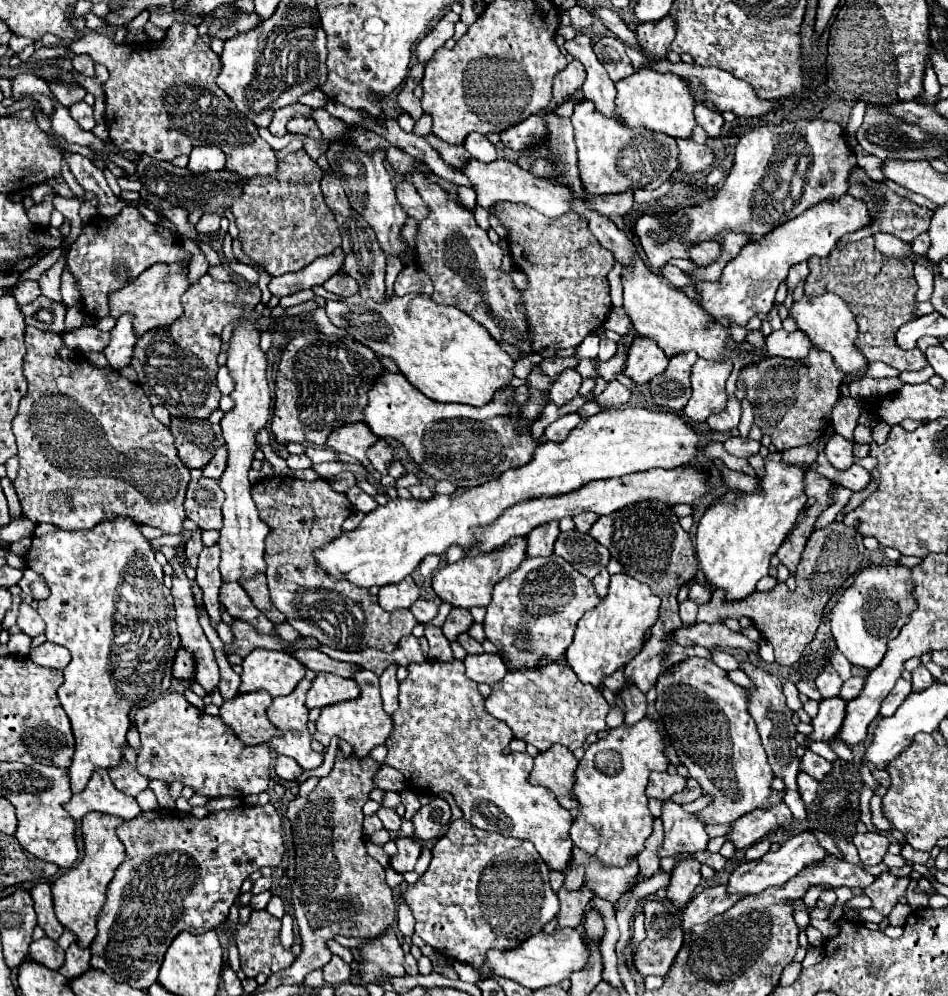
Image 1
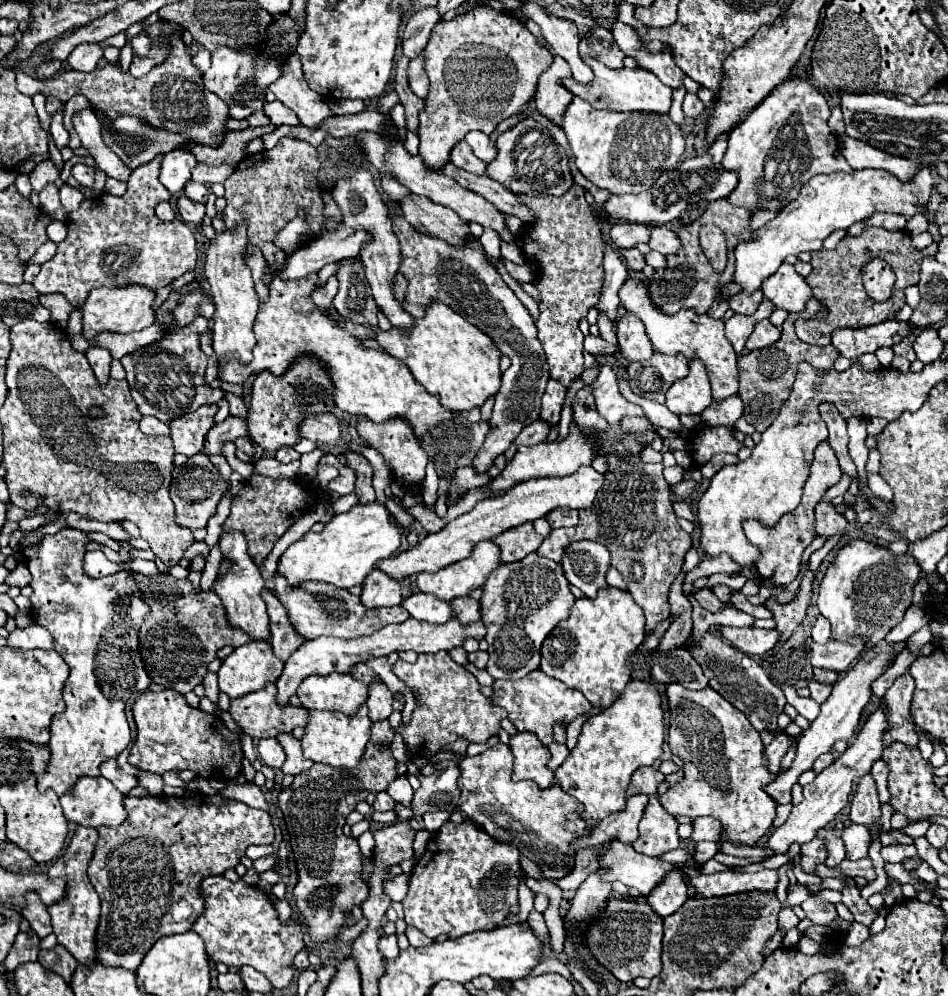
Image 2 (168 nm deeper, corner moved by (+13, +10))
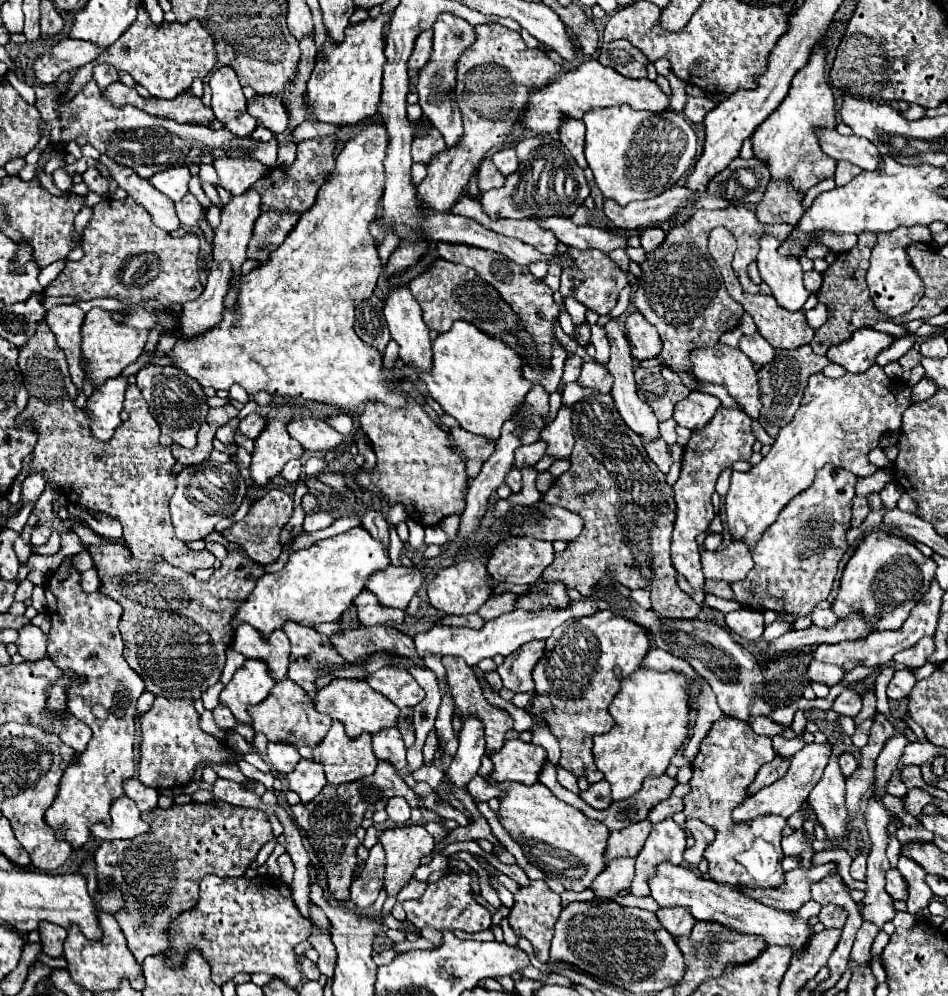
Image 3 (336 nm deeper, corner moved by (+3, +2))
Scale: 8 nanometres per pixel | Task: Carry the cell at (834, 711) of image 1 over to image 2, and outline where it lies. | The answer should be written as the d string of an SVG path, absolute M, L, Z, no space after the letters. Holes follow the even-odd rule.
M779 733L777 739L773 739L771 745L765 747L765 759L767 759L767 769L777 775L781 771L781 757L787 753L787 747L791 745L791 739L795 737L789 737L785 733Z

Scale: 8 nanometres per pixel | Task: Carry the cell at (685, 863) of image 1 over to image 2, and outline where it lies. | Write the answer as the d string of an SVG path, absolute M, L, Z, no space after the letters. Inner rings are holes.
M671 871L663 883L647 897L647 903L659 917L673 915L683 903L687 901L687 887L683 883L683 877L677 871Z

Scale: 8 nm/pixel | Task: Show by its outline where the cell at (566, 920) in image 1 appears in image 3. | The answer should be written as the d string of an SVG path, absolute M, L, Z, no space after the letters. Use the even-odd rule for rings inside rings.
M641 821L641 823L635 823L633 827L613 831L605 847L605 863L617 857L637 857L649 831L651 831L649 821Z

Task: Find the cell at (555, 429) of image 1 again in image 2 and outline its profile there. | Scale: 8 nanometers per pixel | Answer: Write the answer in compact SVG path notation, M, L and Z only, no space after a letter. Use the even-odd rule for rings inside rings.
M537 419L535 423L527 425L513 443L515 445L537 445L537 443L541 443L549 435L549 429L551 427L547 427L547 423L543 423L541 419Z

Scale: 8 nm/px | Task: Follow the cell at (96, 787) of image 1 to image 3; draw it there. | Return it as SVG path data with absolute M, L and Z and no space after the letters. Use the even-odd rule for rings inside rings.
M123 795L121 799L113 801L111 825L93 823L89 829L91 835L99 839L133 839L135 835L149 831L149 825L141 821L141 811L137 805L127 795Z

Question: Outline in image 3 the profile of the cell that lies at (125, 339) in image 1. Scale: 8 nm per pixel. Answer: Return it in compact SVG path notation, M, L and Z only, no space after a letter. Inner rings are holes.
M123 375L107 379L105 383L95 387L93 395L87 401L87 407L95 415L91 419L91 431L101 441L111 439L115 427L121 423L119 413L123 409L125 387L127 387L127 379Z

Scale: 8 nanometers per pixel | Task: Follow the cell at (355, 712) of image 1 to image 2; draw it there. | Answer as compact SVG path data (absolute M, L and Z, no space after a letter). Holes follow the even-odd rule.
M363 705L363 711L357 711L355 717L339 715L333 711L311 711L311 719L301 741L303 755L307 755L307 759L313 759L315 763L325 763L331 767L357 767L369 741L369 727L371 721L367 715L367 705Z

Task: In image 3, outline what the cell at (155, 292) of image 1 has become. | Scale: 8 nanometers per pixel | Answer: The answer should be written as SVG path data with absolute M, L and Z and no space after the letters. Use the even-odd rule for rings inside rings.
M93 307L85 315L85 321L81 327L81 337L83 337L83 343L81 343L83 359L87 361L85 373L95 385L99 385L99 383L105 383L109 377L121 375L121 371L141 355L141 351L147 343L149 331L137 331L133 327L125 327L125 323L117 323L113 319L111 311Z

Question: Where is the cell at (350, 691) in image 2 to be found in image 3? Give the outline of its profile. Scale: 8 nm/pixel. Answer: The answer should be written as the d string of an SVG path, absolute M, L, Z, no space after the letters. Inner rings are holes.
M333 679L329 685L317 691L315 695L315 709L319 713L329 715L331 719L337 719L345 725L345 731L349 737L357 737L363 731L377 733L381 729L393 727L397 723L395 717L399 717L399 707L395 707L387 697L377 693L369 687L367 681L361 679Z

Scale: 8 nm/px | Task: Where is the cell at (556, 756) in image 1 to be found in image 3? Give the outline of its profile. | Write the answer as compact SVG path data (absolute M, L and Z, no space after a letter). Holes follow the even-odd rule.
M515 739L505 741L503 749L491 755L491 761L495 765L491 773L493 779L533 785L539 781L539 773L547 761L547 753L539 745Z

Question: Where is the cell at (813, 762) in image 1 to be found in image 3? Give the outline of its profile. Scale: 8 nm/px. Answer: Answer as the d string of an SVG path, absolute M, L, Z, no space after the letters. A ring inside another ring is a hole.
M843 753L843 755L839 755L839 769L841 769L841 773L843 773L845 777L849 777L849 775L857 769L857 761L853 759L851 753Z

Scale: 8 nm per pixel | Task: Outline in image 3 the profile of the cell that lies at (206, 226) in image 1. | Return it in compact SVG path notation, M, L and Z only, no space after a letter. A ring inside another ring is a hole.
M187 193L179 203L175 203L175 211L185 227L197 227L197 223L205 217L201 203L191 193Z

